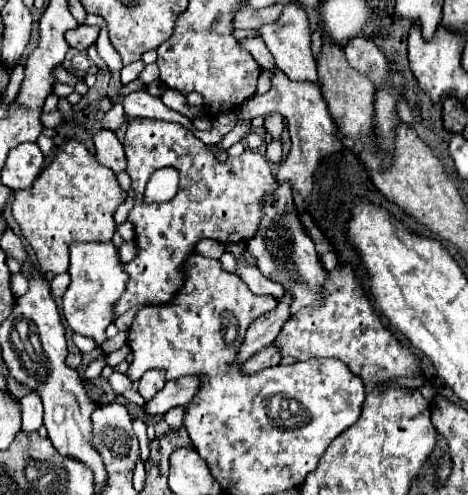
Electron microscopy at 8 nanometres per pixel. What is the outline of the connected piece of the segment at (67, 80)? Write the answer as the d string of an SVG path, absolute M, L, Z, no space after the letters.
M59 66L57 72L53 70L53 76L55 76L55 82L61 82L61 84L71 84L71 86L75 86L75 84L79 82L79 76L75 76L73 72L69 72L65 66Z

